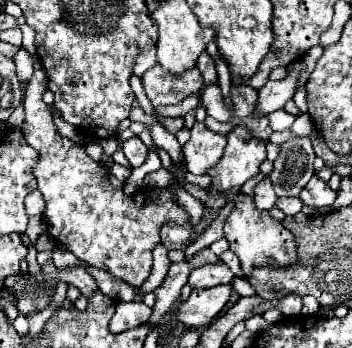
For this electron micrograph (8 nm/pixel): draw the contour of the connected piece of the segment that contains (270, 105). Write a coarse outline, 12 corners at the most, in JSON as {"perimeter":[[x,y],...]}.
{"perimeter":[[303,61],[289,65],[281,81],[267,81],[259,89],[255,117],[283,109],[293,97]]}

